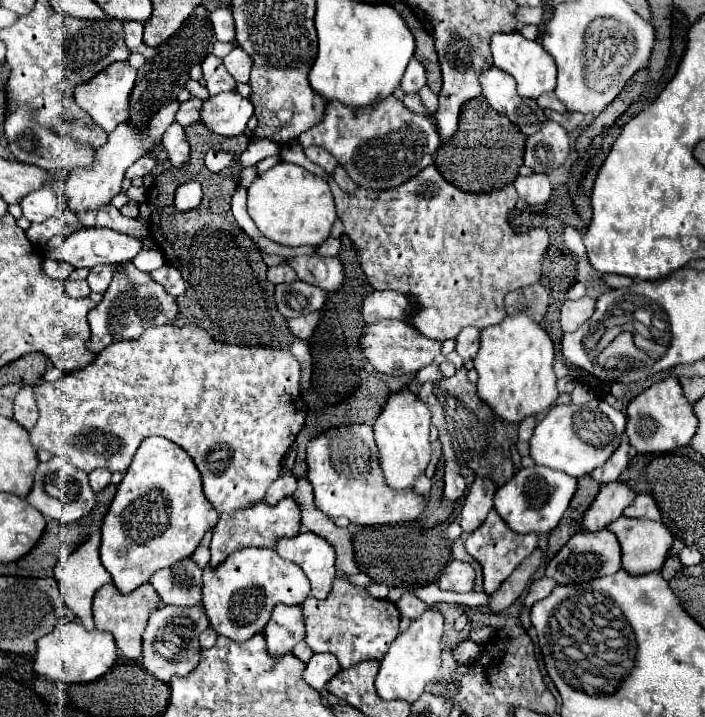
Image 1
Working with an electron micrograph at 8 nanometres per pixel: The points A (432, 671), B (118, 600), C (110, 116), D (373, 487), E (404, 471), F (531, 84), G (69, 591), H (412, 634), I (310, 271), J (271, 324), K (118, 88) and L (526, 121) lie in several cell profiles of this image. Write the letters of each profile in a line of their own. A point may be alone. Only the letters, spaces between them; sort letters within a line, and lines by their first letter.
A H
B
C K
D
E
F
G
I
J
L

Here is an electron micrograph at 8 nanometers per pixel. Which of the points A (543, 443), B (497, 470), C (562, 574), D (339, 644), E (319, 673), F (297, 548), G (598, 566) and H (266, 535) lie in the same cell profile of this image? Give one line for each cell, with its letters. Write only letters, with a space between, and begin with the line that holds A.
A
B
C G
D
E
F
H

